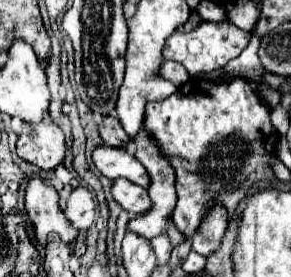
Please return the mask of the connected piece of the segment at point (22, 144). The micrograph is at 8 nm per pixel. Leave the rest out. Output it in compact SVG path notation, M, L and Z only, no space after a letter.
M45 116L41 124L25 124L17 138L17 156L41 170L53 170L65 158L65 136L61 128Z

